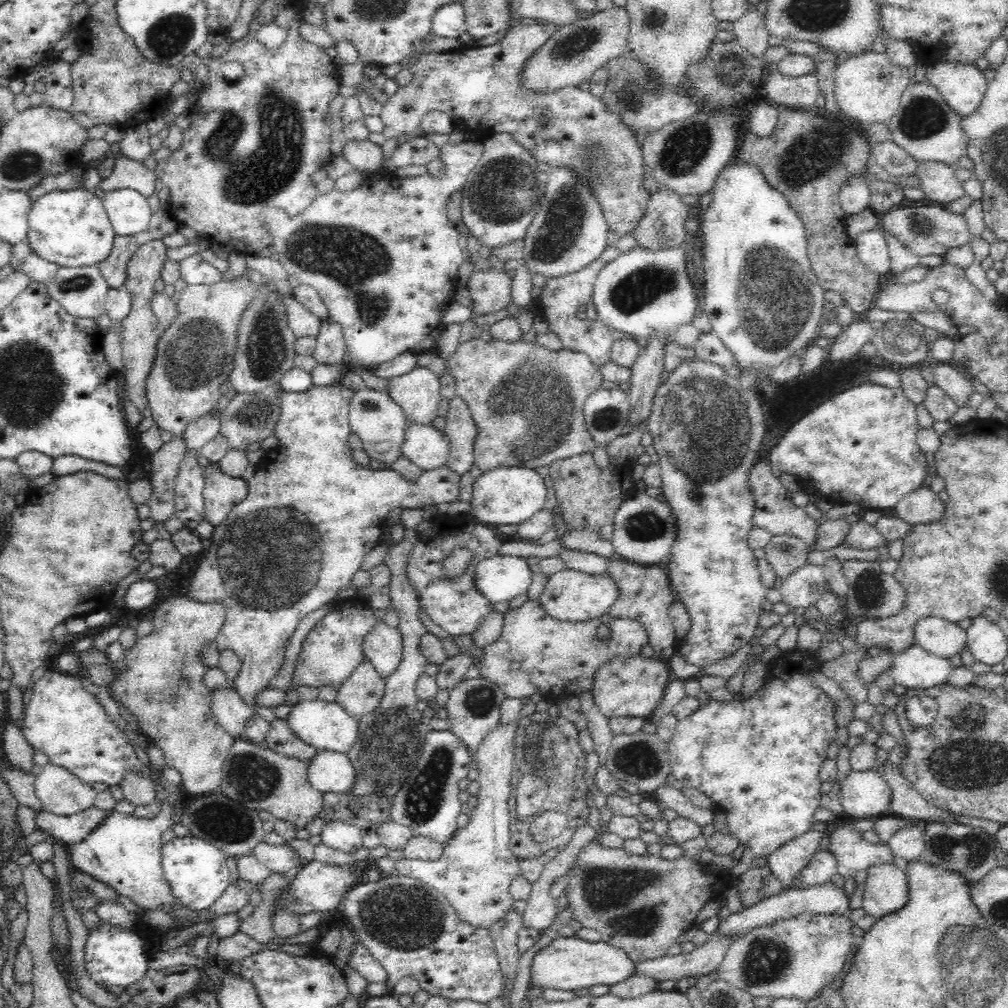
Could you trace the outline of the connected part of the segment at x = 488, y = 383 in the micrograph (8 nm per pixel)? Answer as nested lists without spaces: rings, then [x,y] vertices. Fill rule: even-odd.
[[[478,334],[468,342],[460,343],[448,357],[450,375],[454,377],[457,395],[468,407],[479,434],[474,442],[474,465],[482,473],[501,467],[536,469],[550,467],[555,461],[580,454],[593,453],[598,444],[586,429],[584,402],[604,384],[599,367],[583,352],[567,348],[552,351],[528,338],[514,342],[484,341]]]

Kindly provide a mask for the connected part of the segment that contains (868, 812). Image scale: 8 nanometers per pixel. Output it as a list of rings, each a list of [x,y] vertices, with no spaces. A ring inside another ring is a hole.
[[[876,769],[851,771],[840,784],[843,812],[859,819],[890,812],[890,785]]]

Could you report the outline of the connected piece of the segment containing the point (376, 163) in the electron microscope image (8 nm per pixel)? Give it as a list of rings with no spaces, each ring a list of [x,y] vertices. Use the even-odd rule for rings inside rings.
[[[366,140],[346,141],[343,148],[343,157],[355,168],[355,170],[362,171],[364,174],[370,171],[376,172],[382,166],[382,147],[374,142]]]

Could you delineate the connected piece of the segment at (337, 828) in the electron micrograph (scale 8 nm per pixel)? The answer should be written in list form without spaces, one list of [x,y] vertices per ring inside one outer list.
[[[341,820],[326,822],[319,835],[321,836],[321,842],[326,846],[345,853],[353,854],[358,848],[363,847],[363,834],[360,829],[351,824],[341,822]]]

